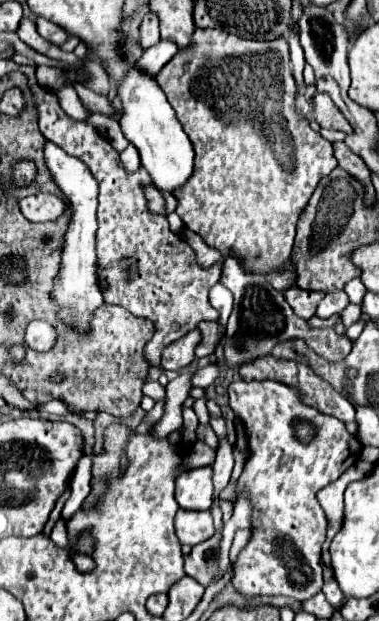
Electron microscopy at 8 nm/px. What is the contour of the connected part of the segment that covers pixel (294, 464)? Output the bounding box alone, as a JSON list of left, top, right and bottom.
[229,380,361,602]

